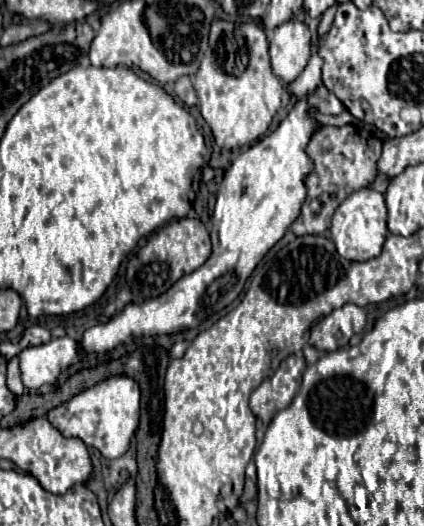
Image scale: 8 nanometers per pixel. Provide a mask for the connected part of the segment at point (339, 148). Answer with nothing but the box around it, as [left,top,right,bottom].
[292,125,382,235]

